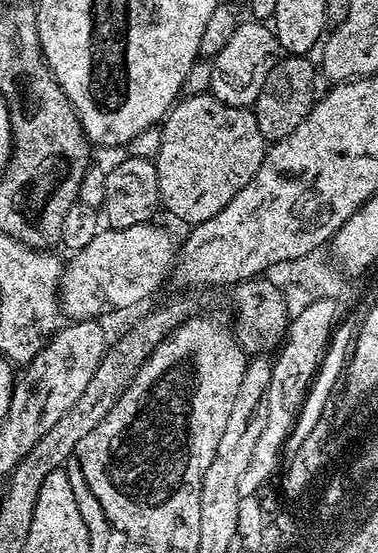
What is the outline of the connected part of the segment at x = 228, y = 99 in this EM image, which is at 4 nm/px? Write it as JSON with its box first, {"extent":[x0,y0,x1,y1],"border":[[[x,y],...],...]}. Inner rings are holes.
{"extent":[209,22,279,108],"border":[[[239,22],[236,33],[232,33],[232,38],[228,40],[228,45],[224,45],[224,49],[213,56],[214,68],[209,94],[224,101],[224,105],[253,108],[256,97],[260,97],[260,89],[264,89],[264,81],[268,81],[268,73],[272,73],[279,58],[278,38],[265,22]]]}

